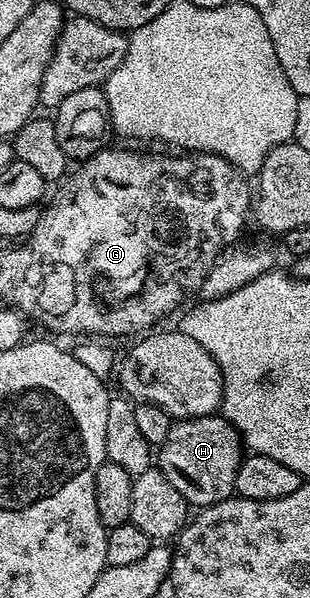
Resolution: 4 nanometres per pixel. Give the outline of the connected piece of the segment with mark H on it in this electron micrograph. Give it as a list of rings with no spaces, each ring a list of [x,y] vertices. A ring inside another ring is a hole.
[[[222,414],[202,415],[192,419],[176,418],[167,431],[167,440],[158,451],[158,466],[173,485],[173,489],[177,489],[177,493],[181,493],[181,497],[185,497],[185,501],[192,508],[211,507],[214,503],[220,503],[235,495],[235,478],[237,469],[245,458],[245,448],[239,430],[228,419],[224,419]]]

